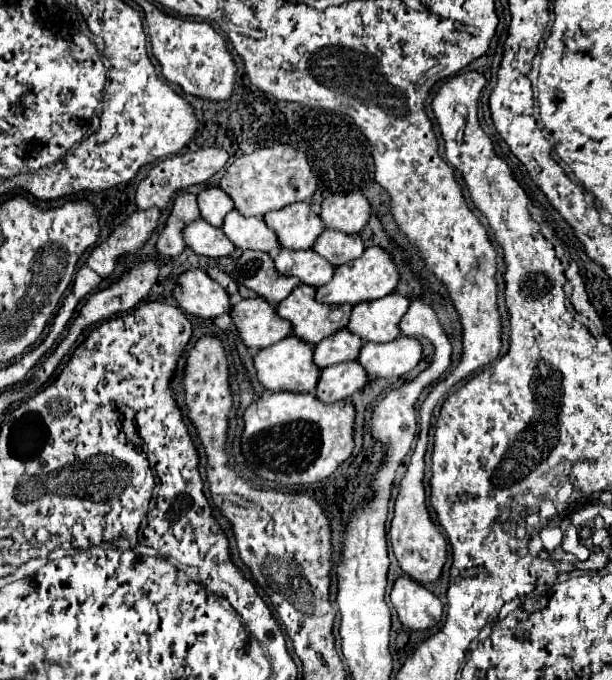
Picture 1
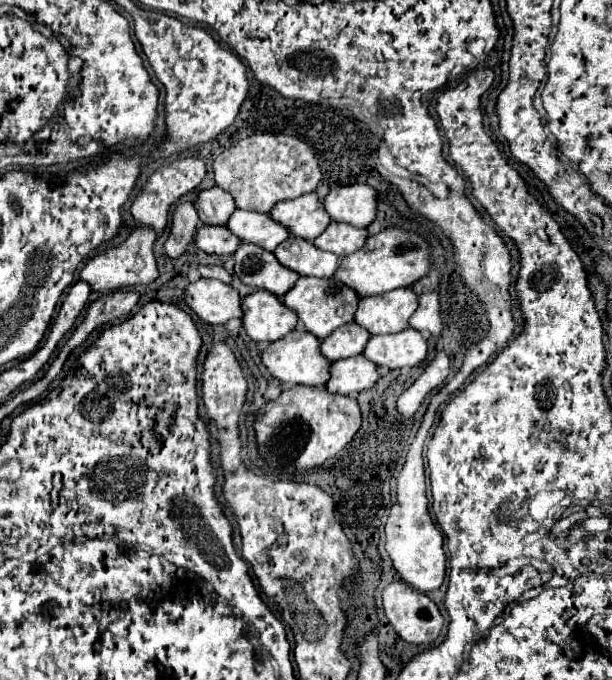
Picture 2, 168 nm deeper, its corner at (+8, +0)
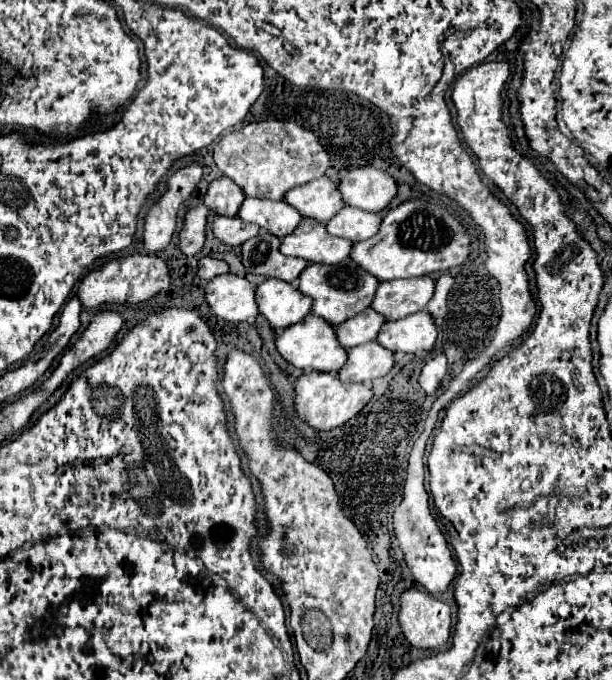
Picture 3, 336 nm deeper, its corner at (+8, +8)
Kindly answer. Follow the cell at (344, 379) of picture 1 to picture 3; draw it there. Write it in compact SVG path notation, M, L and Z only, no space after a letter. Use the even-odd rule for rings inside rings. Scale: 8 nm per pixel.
M376 341L348 349L348 361L338 371L342 383L370 383L376 377L384 377L394 365L394 353L384 351Z

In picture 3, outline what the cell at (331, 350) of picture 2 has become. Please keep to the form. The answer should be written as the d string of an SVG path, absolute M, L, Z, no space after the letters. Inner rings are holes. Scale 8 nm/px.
M366 309L362 313L358 313L356 317L340 323L336 327L336 339L344 349L352 349L356 345L374 341L384 321L386 319L382 319L382 315Z

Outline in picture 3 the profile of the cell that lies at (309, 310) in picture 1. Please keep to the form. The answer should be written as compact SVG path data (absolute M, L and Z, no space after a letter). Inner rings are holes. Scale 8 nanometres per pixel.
M344 261L340 265L318 265L310 263L298 277L298 291L312 297L312 313L328 321L332 327L340 325L342 321L362 313L368 309L368 305L374 299L374 291L378 287L378 279L372 275L366 275L366 271L360 271L354 267L354 261Z

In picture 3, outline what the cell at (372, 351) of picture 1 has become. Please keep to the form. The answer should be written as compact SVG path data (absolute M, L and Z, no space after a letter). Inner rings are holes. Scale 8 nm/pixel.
M418 311L406 319L386 321L376 341L394 353L422 353L436 343L436 325L426 311Z

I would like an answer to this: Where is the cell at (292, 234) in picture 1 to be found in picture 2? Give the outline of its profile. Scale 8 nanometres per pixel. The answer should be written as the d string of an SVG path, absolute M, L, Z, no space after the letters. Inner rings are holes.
M306 193L298 199L282 201L270 211L270 215L284 227L290 227L296 237L306 241L316 239L332 221L316 193Z

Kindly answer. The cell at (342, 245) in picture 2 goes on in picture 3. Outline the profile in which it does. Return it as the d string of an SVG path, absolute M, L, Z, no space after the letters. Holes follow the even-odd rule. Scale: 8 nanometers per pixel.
M344 207L338 215L334 215L334 219L326 223L326 229L334 237L342 237L356 243L376 235L380 221L382 219L376 213L368 213L356 207Z

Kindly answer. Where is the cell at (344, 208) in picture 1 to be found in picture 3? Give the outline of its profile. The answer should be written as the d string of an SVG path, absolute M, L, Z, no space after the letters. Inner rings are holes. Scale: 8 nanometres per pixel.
M374 167L352 169L338 185L342 201L350 207L358 207L370 213L378 213L388 207L396 195L396 181Z

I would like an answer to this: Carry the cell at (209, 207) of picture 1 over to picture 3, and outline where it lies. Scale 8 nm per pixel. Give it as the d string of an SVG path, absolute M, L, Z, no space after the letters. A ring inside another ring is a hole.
M218 177L210 183L206 195L204 195L204 205L218 213L218 215L236 215L242 201L244 201L244 191L228 177Z

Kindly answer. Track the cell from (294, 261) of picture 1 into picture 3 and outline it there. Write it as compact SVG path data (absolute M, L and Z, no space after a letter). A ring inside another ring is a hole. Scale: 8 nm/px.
M302 217L298 227L282 239L280 251L290 257L306 259L308 263L334 265L350 255L350 247L352 243L328 235L322 223Z

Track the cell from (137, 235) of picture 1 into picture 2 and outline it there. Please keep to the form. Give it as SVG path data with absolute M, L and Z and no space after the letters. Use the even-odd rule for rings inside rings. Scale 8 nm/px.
M136 227L130 237L118 245L112 247L100 255L96 255L94 259L90 259L82 271L80 271L80 279L86 281L90 285L92 291L98 293L112 293L124 287L134 287L134 285L148 285L158 277L158 267L156 267L156 259L154 259L154 241L156 241L156 233L150 227Z

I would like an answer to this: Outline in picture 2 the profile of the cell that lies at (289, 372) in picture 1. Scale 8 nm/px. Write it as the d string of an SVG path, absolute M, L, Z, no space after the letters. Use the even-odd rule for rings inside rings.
M296 327L286 337L270 343L262 351L262 363L268 367L268 371L280 379L284 385L324 385L330 379L330 361L320 351L320 339L316 335L310 335L304 327Z

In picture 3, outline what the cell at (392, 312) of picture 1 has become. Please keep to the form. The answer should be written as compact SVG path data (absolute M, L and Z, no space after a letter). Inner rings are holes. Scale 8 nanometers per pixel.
M430 277L394 279L380 283L370 309L384 315L386 321L398 321L418 313L434 295L434 281Z

